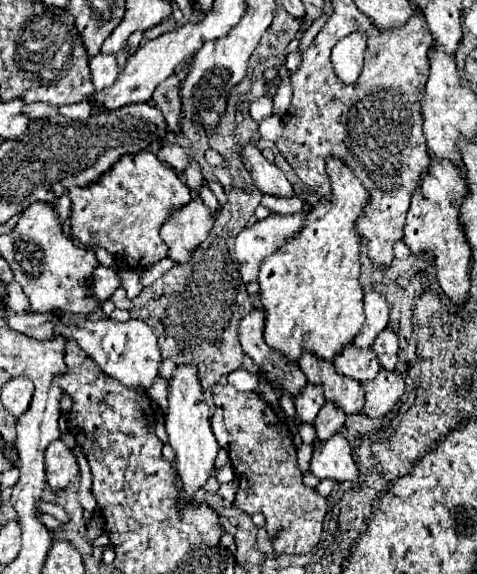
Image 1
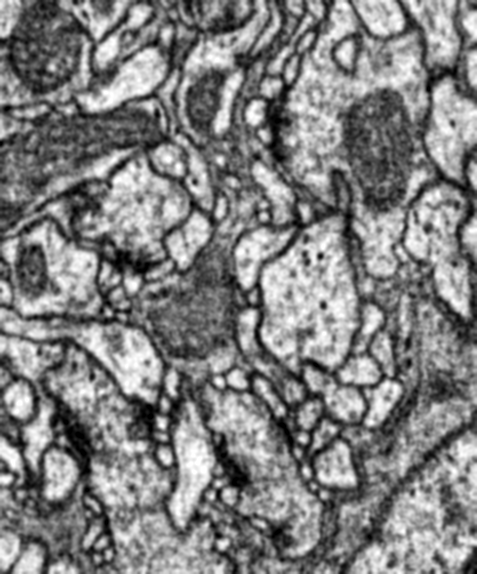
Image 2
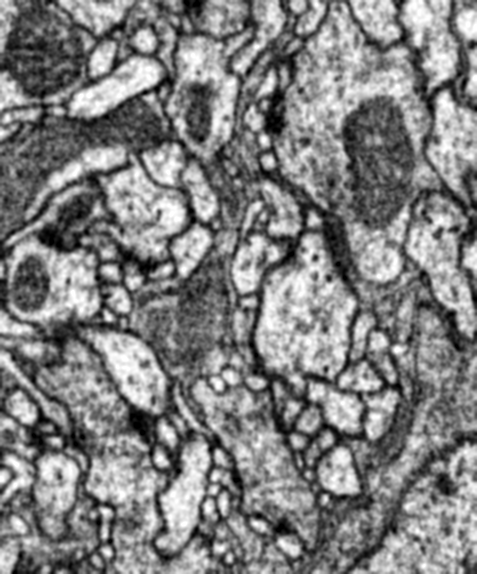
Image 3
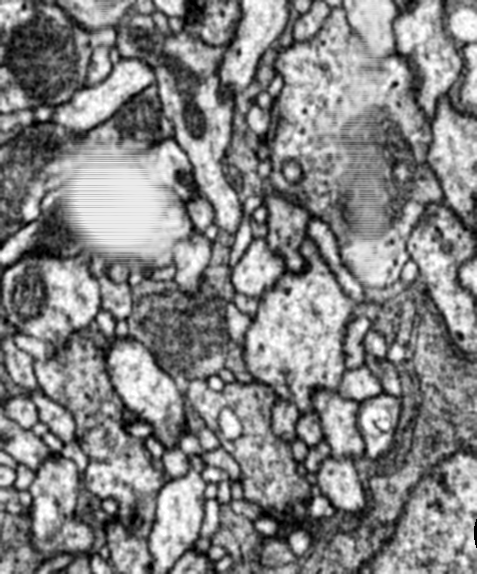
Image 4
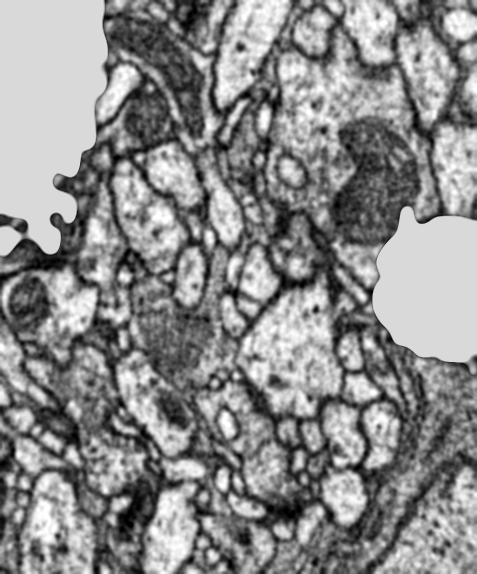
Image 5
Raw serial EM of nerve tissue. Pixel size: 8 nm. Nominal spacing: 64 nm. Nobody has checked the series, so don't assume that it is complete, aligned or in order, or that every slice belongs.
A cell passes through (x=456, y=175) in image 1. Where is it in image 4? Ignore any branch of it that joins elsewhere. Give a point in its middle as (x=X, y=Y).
(x=442, y=244)

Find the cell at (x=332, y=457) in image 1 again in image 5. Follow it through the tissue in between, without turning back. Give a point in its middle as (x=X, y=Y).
(x=345, y=494)

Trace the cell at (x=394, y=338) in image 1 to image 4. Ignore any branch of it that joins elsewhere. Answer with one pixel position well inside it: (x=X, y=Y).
(x=377, y=363)

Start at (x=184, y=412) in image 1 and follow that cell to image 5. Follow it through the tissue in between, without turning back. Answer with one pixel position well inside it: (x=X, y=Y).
(x=168, y=540)

